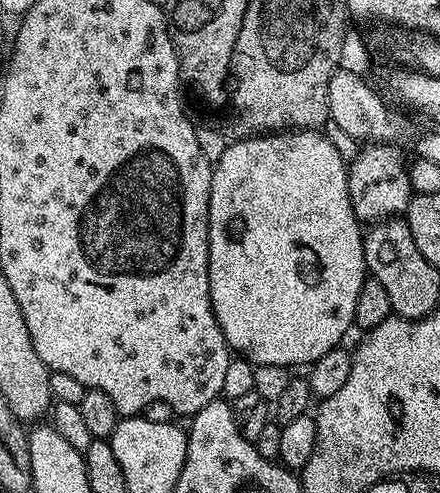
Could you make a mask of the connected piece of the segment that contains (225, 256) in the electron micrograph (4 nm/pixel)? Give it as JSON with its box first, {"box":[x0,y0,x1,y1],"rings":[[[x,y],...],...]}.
{"box":[208,130,368,368],"rings":[[[300,130],[293,132],[275,132],[261,136],[246,136],[241,140],[229,143],[218,162],[212,166],[212,184],[210,185],[210,203],[208,204],[208,288],[212,300],[212,312],[220,324],[220,332],[224,332],[224,340],[230,345],[235,355],[244,357],[255,366],[264,364],[280,364],[297,368],[309,367],[324,352],[332,352],[343,345],[342,337],[354,326],[356,312],[356,296],[360,296],[360,288],[368,277],[364,260],[363,227],[358,217],[352,212],[352,204],[348,196],[347,163],[342,163],[342,154],[318,130]]]}

